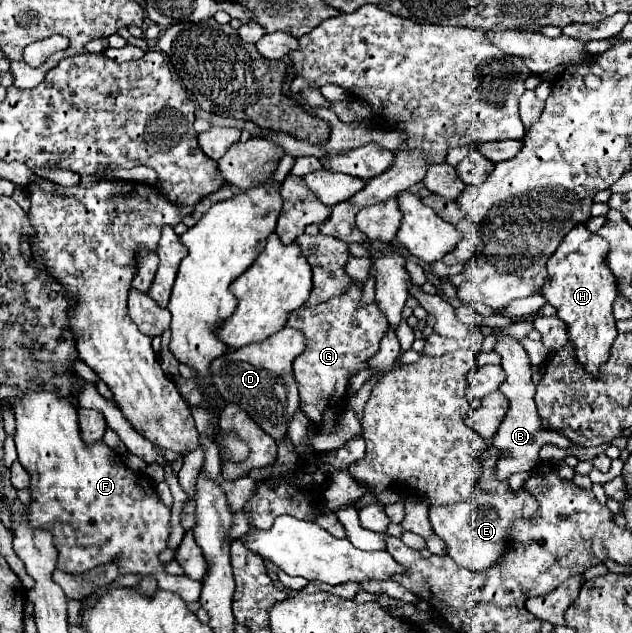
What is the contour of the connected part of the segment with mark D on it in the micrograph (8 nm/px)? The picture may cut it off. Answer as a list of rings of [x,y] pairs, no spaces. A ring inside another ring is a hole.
[[[285,326],[269,340],[247,344],[245,348],[225,352],[211,364],[213,382],[225,402],[239,404],[269,436],[275,440],[285,438],[287,426],[299,408],[299,392],[293,378],[293,360],[305,350],[305,336]]]

